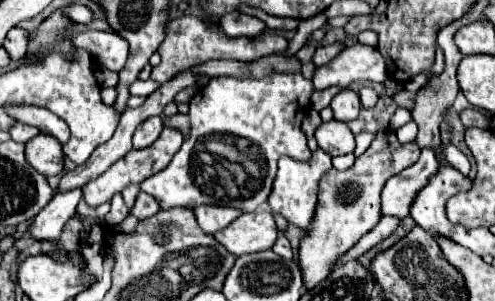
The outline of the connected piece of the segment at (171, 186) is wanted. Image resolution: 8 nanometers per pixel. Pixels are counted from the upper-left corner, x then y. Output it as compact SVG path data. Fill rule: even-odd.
M270 74L262 80L236 80L226 76L210 78L210 82L190 100L188 114L178 112L162 118L166 128L184 134L184 144L162 172L144 180L140 188L152 194L162 210L210 204L256 212L266 204L272 192L272 182L278 170L276 162L282 156L300 162L306 162L312 156L306 146L306 136L300 130L312 92L312 82L302 74ZM240 138L248 142L242 150L234 144L234 140ZM230 164L240 164L246 176L236 180L228 170Z

